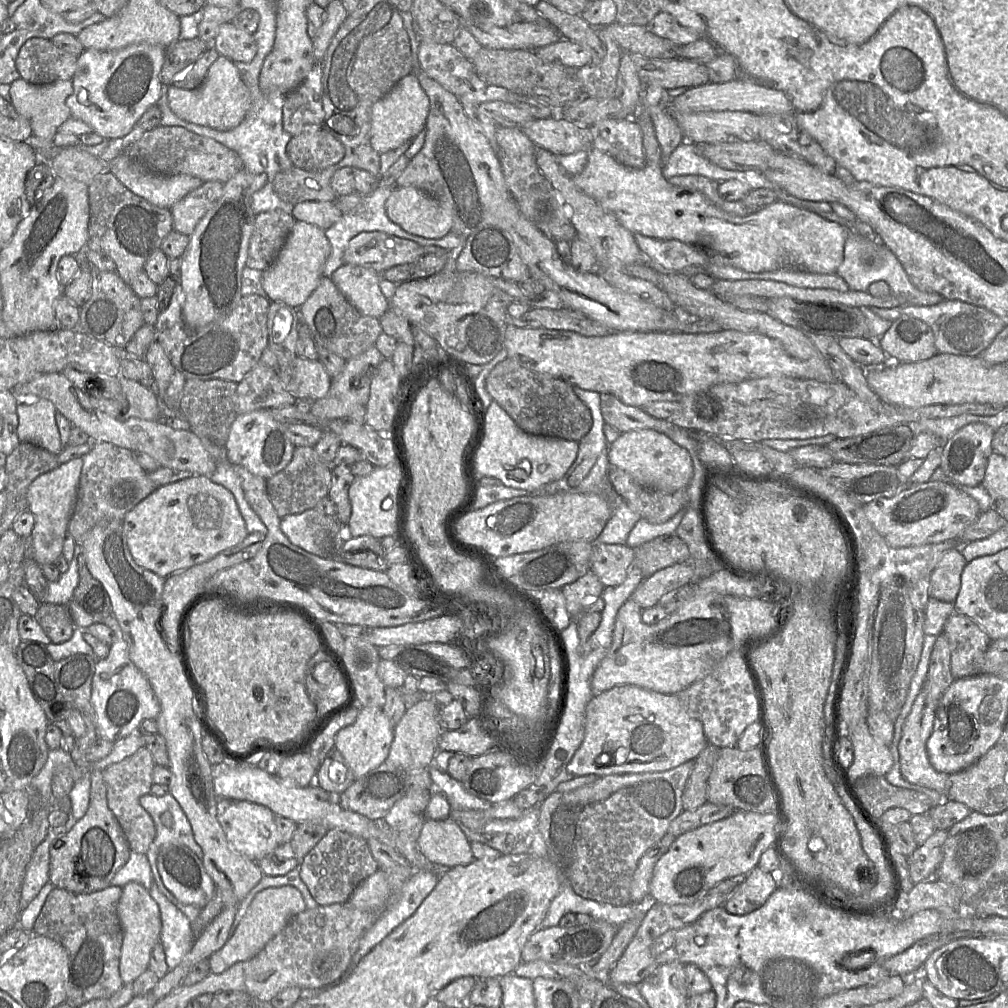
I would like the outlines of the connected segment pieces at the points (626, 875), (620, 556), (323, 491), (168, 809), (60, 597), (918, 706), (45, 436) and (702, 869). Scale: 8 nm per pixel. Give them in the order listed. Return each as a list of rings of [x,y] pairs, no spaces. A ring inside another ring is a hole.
[[[689,760],[687,762],[684,762],[683,764],[675,767],[675,768],[672,768],[672,769],[669,769],[666,771],[661,771],[661,772],[626,773],[626,774],[612,774],[612,775],[606,775],[606,776],[599,776],[597,778],[597,780],[595,780],[594,782],[587,784],[587,785],[584,785],[584,786],[577,788],[575,790],[568,791],[568,792],[558,792],[557,790],[555,790],[550,795],[548,795],[546,797],[546,799],[539,805],[539,829],[543,835],[545,844],[547,846],[548,859],[552,863],[554,863],[561,872],[561,883],[562,883],[562,877],[563,877],[571,885],[571,887],[573,888],[573,890],[575,891],[576,894],[578,894],[579,896],[586,898],[586,899],[591,899],[591,900],[595,900],[595,901],[602,902],[602,903],[608,903],[608,904],[611,904],[614,906],[628,905],[630,903],[631,883],[633,880],[633,874],[637,868],[639,860],[655,843],[657,843],[658,841],[660,841],[664,837],[664,835],[668,831],[670,823],[680,813],[682,813],[684,811],[683,802],[682,802],[682,794],[683,794],[684,788],[686,786],[686,783],[690,777],[690,774],[693,770],[693,767],[694,767],[694,760]]]
[[[593,542],[590,570],[604,587],[620,585],[626,578],[635,558],[635,549],[626,544]]]
[[[297,446],[289,464],[267,479],[267,493],[280,518],[314,509],[329,494],[332,466],[322,462],[313,447]]]
[[[169,792],[163,796],[155,796],[150,793],[145,794],[140,797],[139,803],[152,817],[156,828],[156,836],[153,842],[151,843],[149,850],[146,853],[147,859],[150,864],[153,879],[155,880],[160,892],[190,920],[193,929],[193,924],[199,915],[200,909],[193,905],[184,905],[180,903],[179,901],[176,900],[176,898],[172,895],[172,893],[167,890],[167,888],[164,886],[162,882],[162,879],[160,877],[157,868],[157,857],[160,848],[165,844],[182,844],[187,848],[189,848],[200,859],[203,856],[203,851],[199,846],[199,844],[197,844],[196,841],[194,840],[192,827],[185,813],[183,812],[181,806]]]
[[[75,544],[68,570],[61,574],[58,580],[49,582],[42,596],[36,596],[40,604],[52,603],[66,606],[73,599],[73,593],[79,581],[78,557],[82,551],[82,546]]]
[[[925,691],[917,695],[911,712],[906,717],[903,725],[902,737],[898,744],[901,773],[912,784],[934,789],[944,796],[950,786],[950,775],[937,771],[930,763],[926,750],[926,743],[933,729],[933,722],[937,705],[926,699]]]
[[[23,396],[16,405],[17,436],[20,442],[37,445],[50,453],[61,452],[60,435],[55,421],[56,408],[45,398]]]
[[[736,810],[727,818],[678,836],[654,867],[649,898],[658,903],[689,904],[725,879],[746,876],[775,840],[779,823],[775,810],[765,814]]]

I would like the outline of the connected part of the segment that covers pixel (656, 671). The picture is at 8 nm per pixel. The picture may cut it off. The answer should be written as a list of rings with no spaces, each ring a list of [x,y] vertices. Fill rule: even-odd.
[[[699,591],[655,625],[642,622],[642,608],[635,601],[625,601],[616,616],[611,647],[592,676],[593,694],[626,684],[677,694],[712,673],[745,637],[774,626],[775,611],[769,601],[712,592]]]

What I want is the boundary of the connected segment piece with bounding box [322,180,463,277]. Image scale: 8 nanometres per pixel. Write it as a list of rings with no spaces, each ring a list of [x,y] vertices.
[[[396,180],[395,183],[391,185],[376,186],[376,188],[369,195],[364,197],[361,205],[358,204],[352,212],[343,214],[343,216],[336,223],[324,230],[330,243],[331,250],[322,269],[323,276],[331,277],[333,272],[343,264],[343,254],[349,241],[361,232],[380,231],[389,235],[412,240],[424,247],[438,246],[447,250],[459,250],[462,247],[463,238],[452,231],[442,238],[430,239],[411,234],[404,230],[400,225],[393,222],[386,213],[385,203],[396,186]]]

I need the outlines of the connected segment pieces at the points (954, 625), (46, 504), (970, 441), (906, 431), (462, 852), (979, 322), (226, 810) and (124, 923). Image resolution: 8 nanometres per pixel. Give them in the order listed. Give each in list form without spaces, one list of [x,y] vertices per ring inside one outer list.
[[[957,613],[947,618],[942,633],[949,643],[954,679],[982,674],[990,637],[971,619]]]
[[[82,458],[71,459],[39,475],[28,488],[28,510],[34,516],[34,526],[29,537],[27,558],[32,558],[39,565],[54,563],[63,553],[64,536],[77,501],[82,465]]]
[[[970,423],[959,429],[943,443],[939,467],[943,470],[947,482],[961,488],[976,487],[982,483],[988,458],[993,452],[994,432],[992,428],[983,423]]]
[[[898,423],[856,437],[835,438],[825,447],[831,453],[835,463],[898,466],[907,458],[915,437],[916,431],[913,424]]]
[[[452,818],[426,819],[417,846],[437,866],[452,868],[470,864],[475,860],[469,839]]]
[[[943,299],[931,306],[902,306],[901,315],[921,320],[931,328],[937,353],[960,356],[979,356],[1005,327],[1004,321],[991,311],[958,300]]]
[[[246,800],[232,801],[220,810],[218,822],[231,847],[239,854],[257,862],[280,845],[275,814],[266,806]]]
[[[134,881],[122,887],[117,914],[123,932],[119,973],[124,985],[132,985],[142,973],[149,969],[151,952],[154,946],[160,942],[161,914],[148,890]]]

